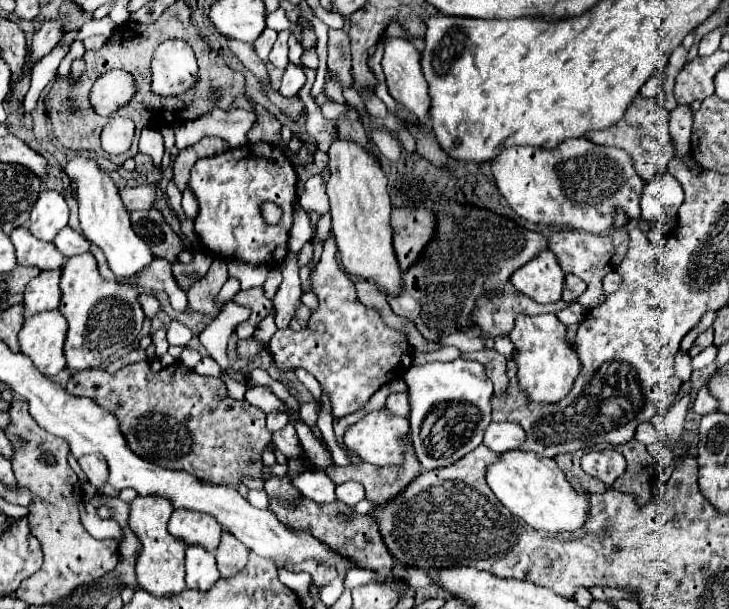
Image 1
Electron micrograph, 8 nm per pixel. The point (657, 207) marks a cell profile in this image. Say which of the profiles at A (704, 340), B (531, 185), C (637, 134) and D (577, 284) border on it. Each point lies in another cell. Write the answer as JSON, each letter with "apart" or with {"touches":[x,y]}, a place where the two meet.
{"A":"apart","B":{"touches":[640,199]},"C":{"touches":[654,174]},"D":"apart"}

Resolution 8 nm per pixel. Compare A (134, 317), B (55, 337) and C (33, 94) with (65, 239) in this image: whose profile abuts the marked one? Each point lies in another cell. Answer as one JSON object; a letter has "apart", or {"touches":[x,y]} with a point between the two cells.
{"A":{"touches":[78,254]},"B":"apart","C":"apart"}

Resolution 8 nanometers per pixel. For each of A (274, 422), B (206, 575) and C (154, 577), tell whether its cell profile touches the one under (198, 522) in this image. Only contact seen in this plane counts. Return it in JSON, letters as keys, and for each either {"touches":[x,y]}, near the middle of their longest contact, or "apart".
{"A":"apart","B":{"touches":[202,547]},"C":{"touches":[173,534]}}

